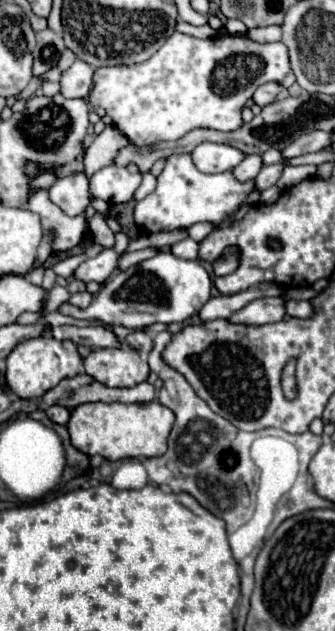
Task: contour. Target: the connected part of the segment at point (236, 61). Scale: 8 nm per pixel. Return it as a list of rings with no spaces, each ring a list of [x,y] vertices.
[[[174,32],[166,44],[146,62],[128,68],[98,68],[94,72],[94,88],[90,92],[90,104],[104,108],[112,118],[112,124],[134,146],[154,146],[158,142],[172,142],[186,136],[196,128],[210,128],[218,132],[238,130],[242,122],[242,108],[254,90],[264,82],[282,82],[290,72],[288,50],[282,42],[260,44],[248,36],[216,36],[210,40],[198,40],[180,32]]]

